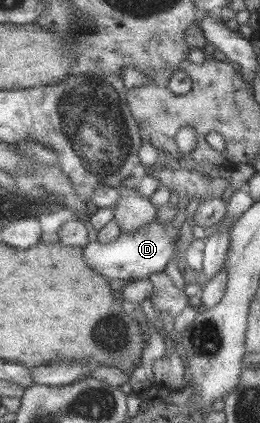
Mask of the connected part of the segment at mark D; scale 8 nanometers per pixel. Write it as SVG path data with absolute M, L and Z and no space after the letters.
M154 218L135 232L131 234L121 233L110 242L93 241L86 243L82 247L82 257L86 259L86 263L90 264L90 268L94 268L92 271L96 271L98 275L108 279L147 278L150 272L164 270L166 262L174 256L179 235L179 229L172 226L170 221L162 226L162 224L159 224L158 219Z

